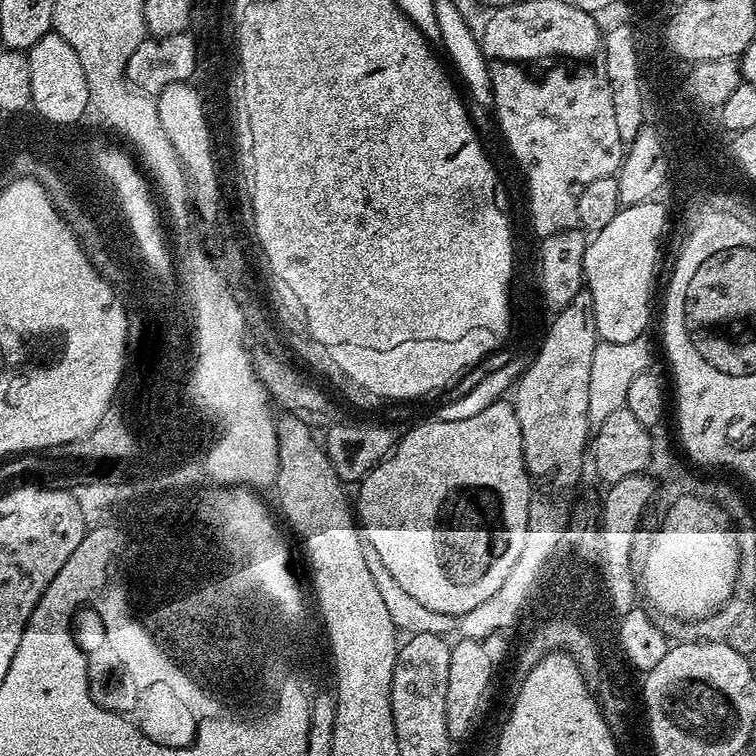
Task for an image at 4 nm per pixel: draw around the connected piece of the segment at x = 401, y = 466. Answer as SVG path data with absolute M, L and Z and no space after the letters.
M503 398L487 406L486 410L481 410L478 414L471 415L470 418L462 421L442 421L431 418L425 424L414 425L404 437L401 435L395 441L393 450L359 481L356 489L360 489L357 490L356 496L354 492L354 512L358 517L363 539L378 550L379 557L383 559L387 569L394 574L395 581L402 586L403 590L406 590L407 594L410 594L415 601L422 602L422 605L429 610L461 618L468 611L474 610L476 606L480 606L482 602L493 597L494 594L498 594L502 582L509 577L514 562L518 562L518 554L525 545L527 514L534 499L532 483L534 483L533 477L524 461L522 426L518 426L518 414L515 407Z

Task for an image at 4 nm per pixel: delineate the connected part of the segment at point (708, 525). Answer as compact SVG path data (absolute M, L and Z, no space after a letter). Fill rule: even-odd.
M697 497L678 498L667 513L662 516L664 525L644 560L644 569L640 572L642 592L650 592L654 602L662 606L659 615L664 618L693 622L701 620L726 602L734 590L735 579L739 577L739 542L737 529L730 519L729 513L719 503L699 500ZM656 592L672 592L672 606L662 604L664 600L656 596Z

